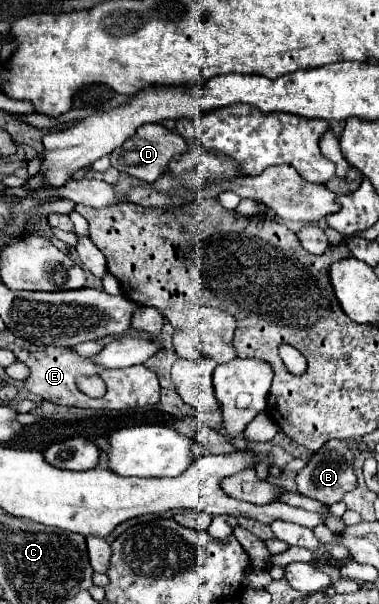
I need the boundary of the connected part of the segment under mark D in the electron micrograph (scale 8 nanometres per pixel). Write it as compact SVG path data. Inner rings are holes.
M143 125L131 139L127 139L127 143L111 153L111 165L121 173L129 173L137 179L153 183L169 169L169 161L185 151L189 151L189 143L179 133L169 131L163 125Z

